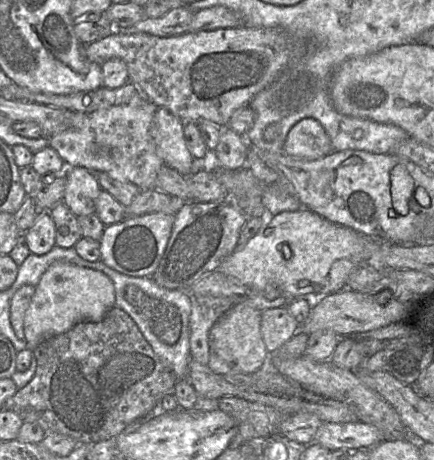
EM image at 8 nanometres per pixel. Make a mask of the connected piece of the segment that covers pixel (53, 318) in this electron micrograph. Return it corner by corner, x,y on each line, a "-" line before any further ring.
56,261
42,275
24,316
27,348
34,350
43,340
67,332
84,321
99,322
115,307
115,288
104,273
64,261

